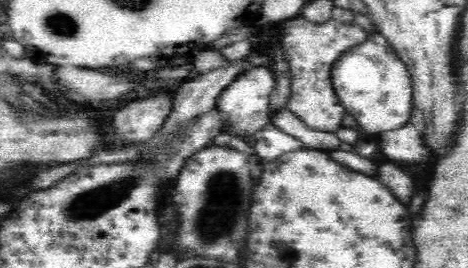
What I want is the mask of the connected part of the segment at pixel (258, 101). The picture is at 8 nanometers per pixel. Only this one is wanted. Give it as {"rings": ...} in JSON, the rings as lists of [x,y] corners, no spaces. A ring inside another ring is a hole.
{"rings":[[[268,65],[256,66],[241,74],[221,95],[216,103],[229,116],[231,131],[237,136],[251,138],[257,130],[264,129],[267,122],[266,108],[271,93],[278,86],[278,74]]]}

